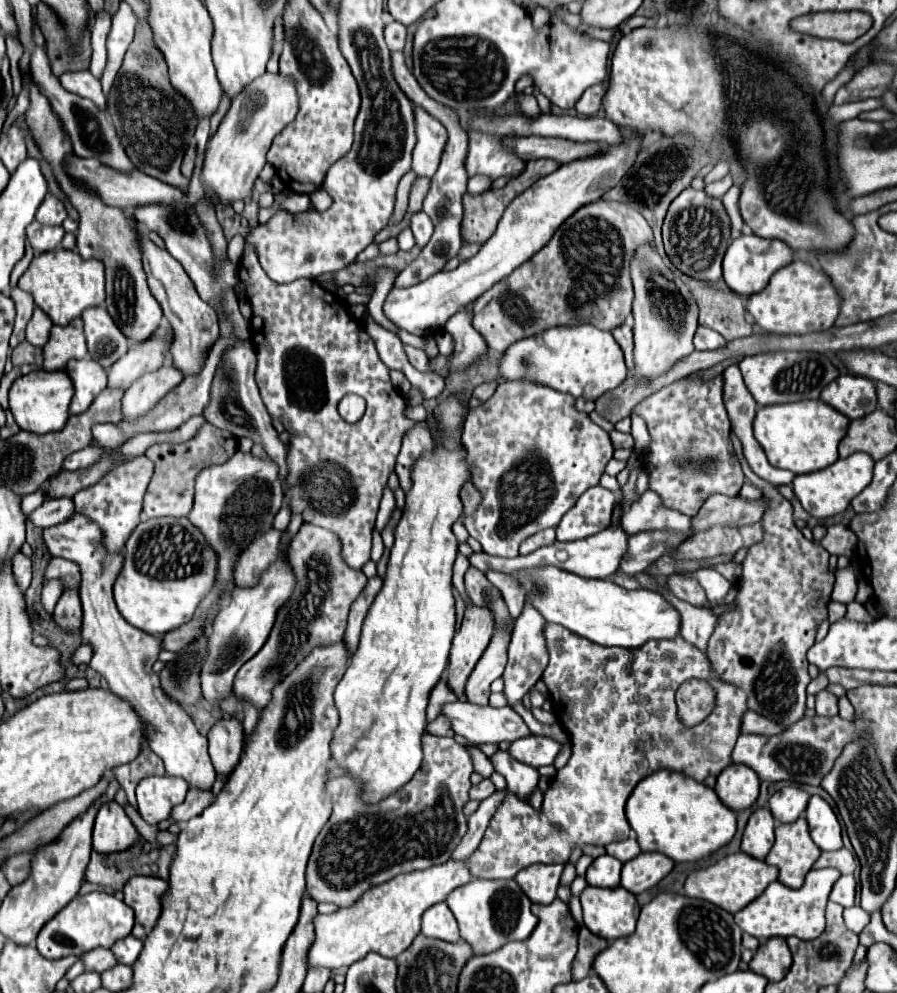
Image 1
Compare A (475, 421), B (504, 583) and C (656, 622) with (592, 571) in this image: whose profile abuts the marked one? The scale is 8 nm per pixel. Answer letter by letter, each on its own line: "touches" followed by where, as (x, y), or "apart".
A: touches (499, 556)
B: touches (497, 570)
C: touches (562, 569)

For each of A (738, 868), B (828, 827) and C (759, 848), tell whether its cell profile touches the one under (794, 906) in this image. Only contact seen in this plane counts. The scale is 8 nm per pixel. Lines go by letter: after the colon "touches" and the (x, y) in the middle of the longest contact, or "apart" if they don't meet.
A: touches (757, 897)
B: apart
C: apart

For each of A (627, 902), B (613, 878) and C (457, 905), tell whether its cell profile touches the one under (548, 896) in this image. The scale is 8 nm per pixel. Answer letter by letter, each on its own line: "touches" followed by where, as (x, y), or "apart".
A: apart
B: apart
C: touches (522, 890)

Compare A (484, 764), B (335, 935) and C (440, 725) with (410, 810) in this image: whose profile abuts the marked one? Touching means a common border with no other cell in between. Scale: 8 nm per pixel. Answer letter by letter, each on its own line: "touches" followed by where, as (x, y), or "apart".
A: touches (471, 758)
B: touches (392, 880)
C: touches (437, 736)

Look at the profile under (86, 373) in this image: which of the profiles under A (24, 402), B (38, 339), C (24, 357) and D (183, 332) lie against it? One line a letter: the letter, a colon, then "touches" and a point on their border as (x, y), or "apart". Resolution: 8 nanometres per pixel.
A: touches (73, 389)
B: apart
C: apart
D: apart

